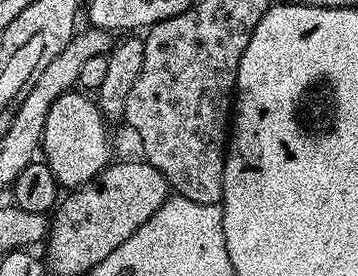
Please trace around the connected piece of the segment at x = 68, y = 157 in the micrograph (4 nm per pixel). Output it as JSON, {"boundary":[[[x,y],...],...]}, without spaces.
{"boundary":[[[79,90],[61,94],[61,98],[53,102],[43,127],[42,159],[55,175],[55,181],[67,190],[74,190],[81,184],[89,183],[113,160],[111,136],[107,133],[108,121],[103,119],[98,103],[87,96],[90,95]]]}

